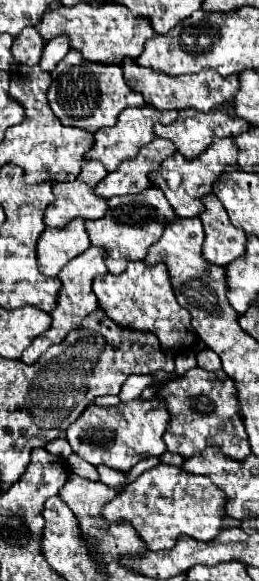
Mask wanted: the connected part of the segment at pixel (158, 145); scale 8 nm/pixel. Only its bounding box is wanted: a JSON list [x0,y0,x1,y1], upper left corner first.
[97,138,177,198]

